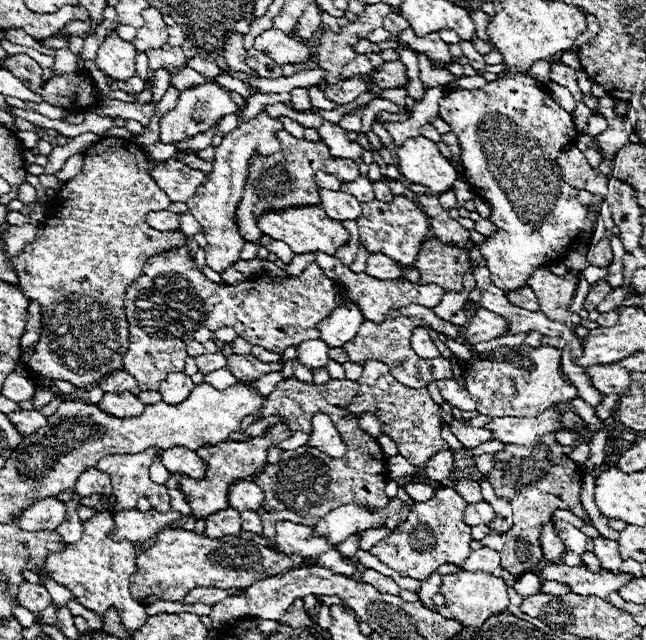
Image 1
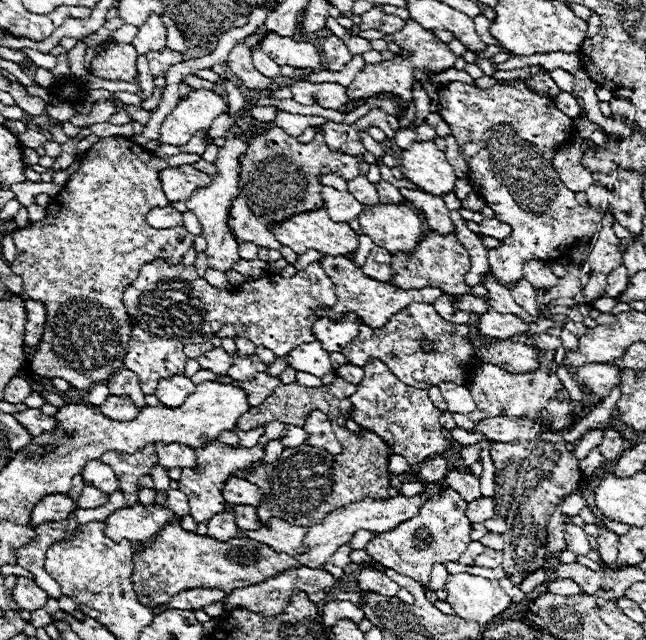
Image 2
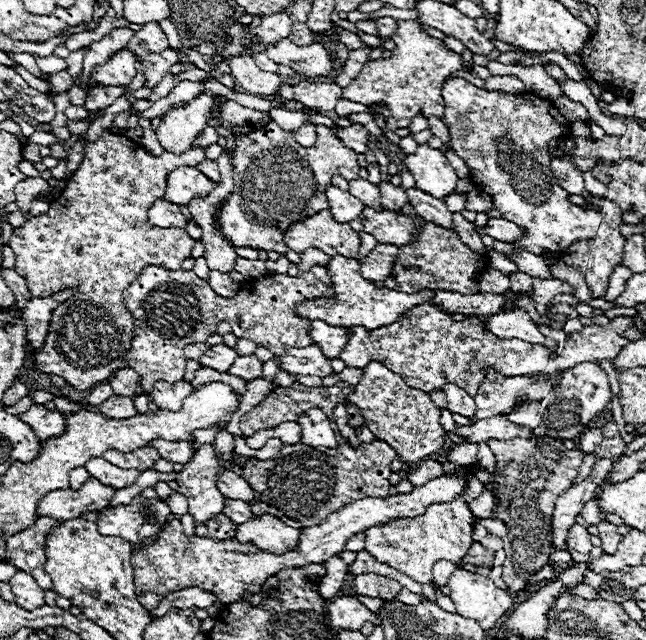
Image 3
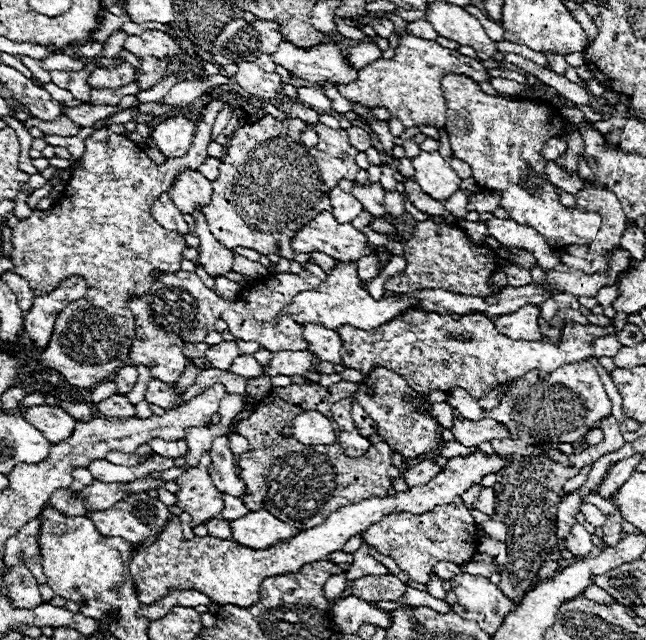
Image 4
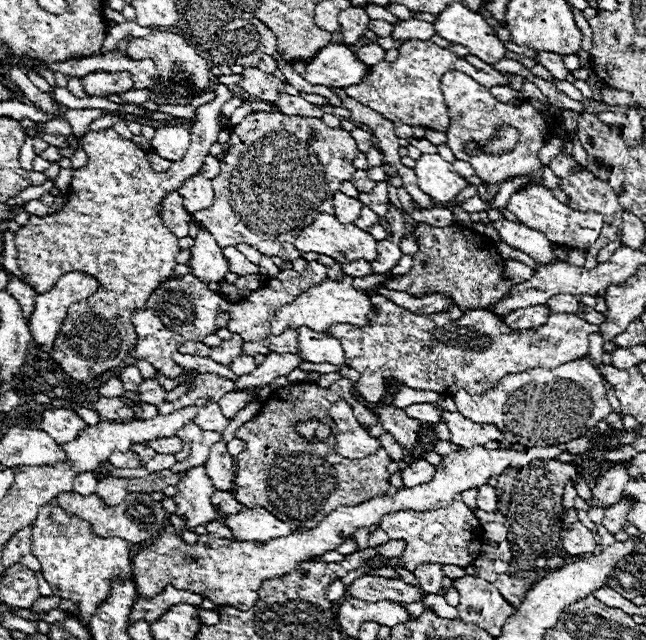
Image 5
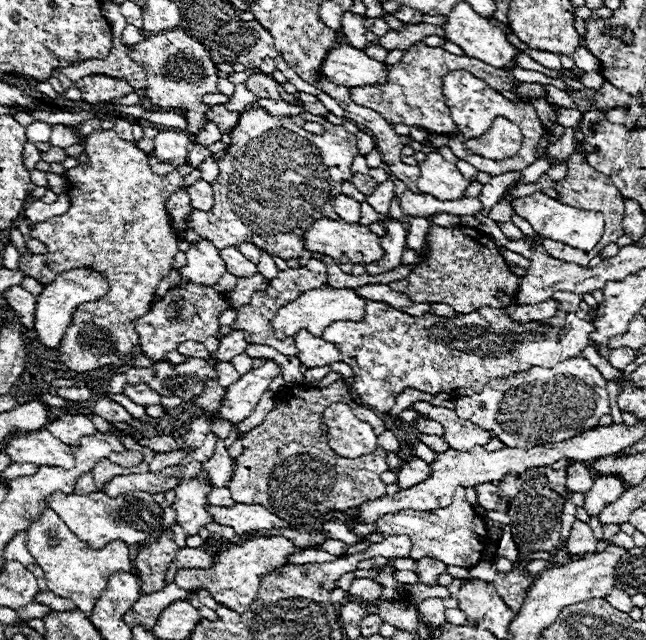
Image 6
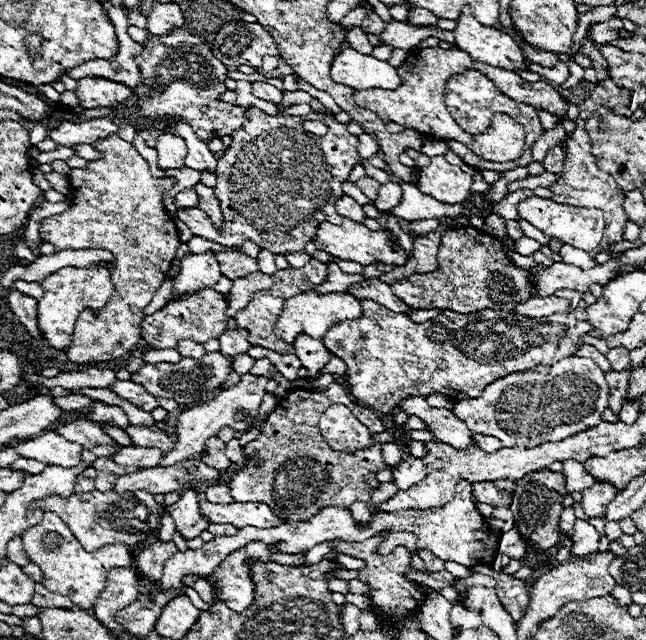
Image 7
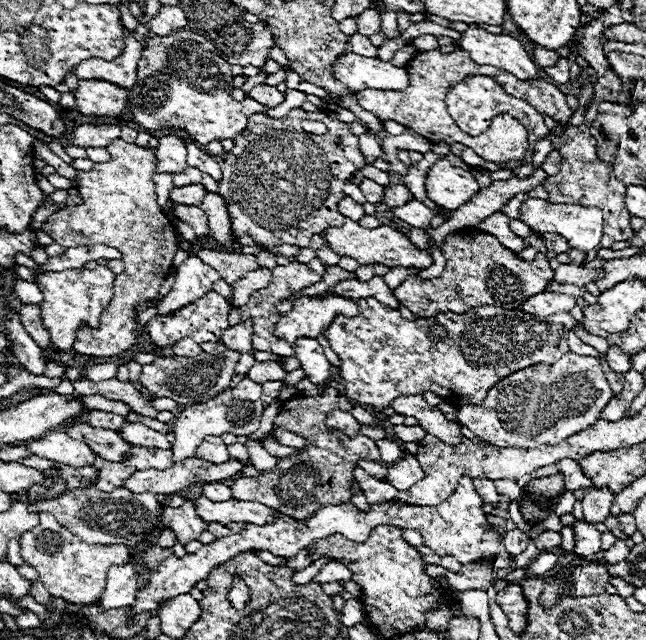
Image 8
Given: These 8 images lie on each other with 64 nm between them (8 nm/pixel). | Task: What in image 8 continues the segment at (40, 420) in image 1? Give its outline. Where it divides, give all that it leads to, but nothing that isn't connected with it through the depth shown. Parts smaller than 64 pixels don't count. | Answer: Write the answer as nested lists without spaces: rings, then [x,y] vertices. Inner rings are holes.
[[[84,422],[74,424],[66,434],[76,440],[88,442],[92,452],[96,452],[100,458],[110,460],[110,462],[120,462],[132,450],[132,444],[128,444],[118,432],[92,428]]]

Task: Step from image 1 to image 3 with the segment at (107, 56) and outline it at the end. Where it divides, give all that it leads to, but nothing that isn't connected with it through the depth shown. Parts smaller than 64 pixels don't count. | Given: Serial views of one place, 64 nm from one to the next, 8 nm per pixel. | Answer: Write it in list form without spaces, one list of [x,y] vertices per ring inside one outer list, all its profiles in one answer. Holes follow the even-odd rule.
[[[124,48],[118,54],[114,54],[106,64],[96,66],[92,70],[92,82],[98,82],[102,86],[126,86],[132,82],[132,78],[136,76],[136,68],[134,68],[134,54]]]

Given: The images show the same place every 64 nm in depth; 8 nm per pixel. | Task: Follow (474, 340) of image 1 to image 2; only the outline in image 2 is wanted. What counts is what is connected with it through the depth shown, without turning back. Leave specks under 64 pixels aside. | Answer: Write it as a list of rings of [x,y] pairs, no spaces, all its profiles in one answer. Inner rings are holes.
[[[494,310],[480,314],[476,326],[478,326],[480,336],[490,336],[490,338],[510,338],[510,336],[524,334],[530,330],[530,326],[524,324],[522,318],[514,314],[500,314]]]

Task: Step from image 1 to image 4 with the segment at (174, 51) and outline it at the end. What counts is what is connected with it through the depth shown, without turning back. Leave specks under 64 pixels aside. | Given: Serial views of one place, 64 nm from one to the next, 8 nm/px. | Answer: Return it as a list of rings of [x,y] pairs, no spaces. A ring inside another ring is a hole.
[[[152,56],[144,58],[140,62],[140,68],[136,68],[136,82],[140,90],[148,90],[156,86],[168,72],[168,60],[156,60]]]

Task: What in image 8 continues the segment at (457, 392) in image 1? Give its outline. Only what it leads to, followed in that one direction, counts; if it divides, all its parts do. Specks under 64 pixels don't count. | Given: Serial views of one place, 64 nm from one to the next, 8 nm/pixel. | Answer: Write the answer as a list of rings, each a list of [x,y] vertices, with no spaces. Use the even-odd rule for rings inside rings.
[[[566,352],[556,364],[528,366],[506,376],[490,388],[484,404],[466,404],[458,408],[460,424],[466,424],[480,440],[500,448],[538,448],[542,444],[558,444],[588,426],[592,426],[608,400],[612,388],[594,356]]]

